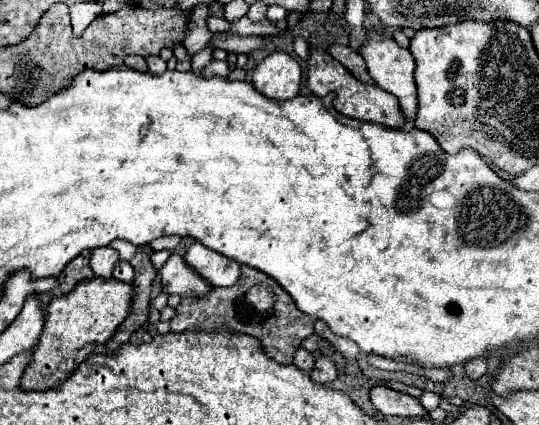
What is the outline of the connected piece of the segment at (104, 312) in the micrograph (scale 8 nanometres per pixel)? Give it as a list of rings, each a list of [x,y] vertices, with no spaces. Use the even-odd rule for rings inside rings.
[[[88,279],[80,281],[68,295],[54,297],[46,311],[46,323],[40,337],[40,345],[36,345],[32,363],[24,371],[24,389],[50,389],[66,381],[74,369],[88,359],[94,345],[108,343],[120,323],[128,317],[132,303],[132,283],[122,283],[116,279]]]

